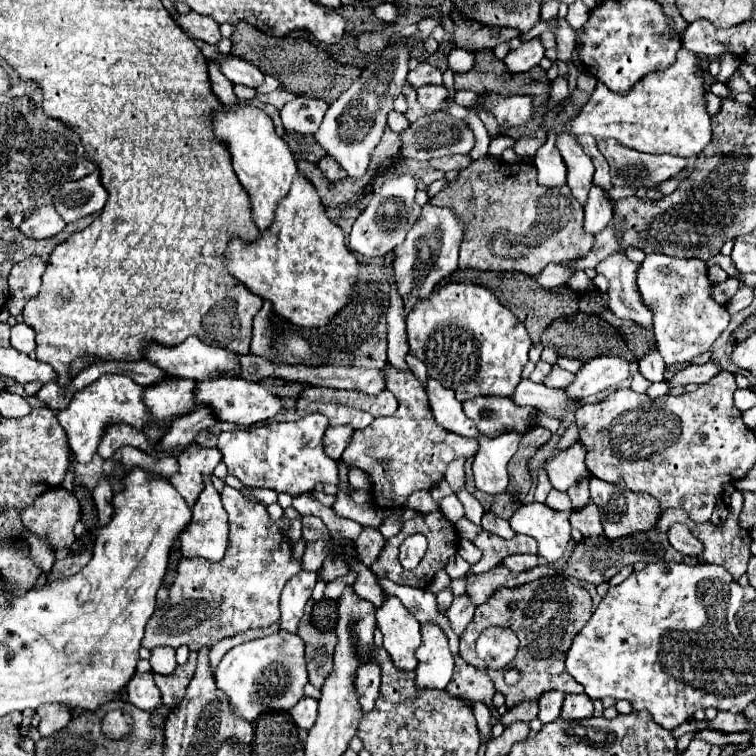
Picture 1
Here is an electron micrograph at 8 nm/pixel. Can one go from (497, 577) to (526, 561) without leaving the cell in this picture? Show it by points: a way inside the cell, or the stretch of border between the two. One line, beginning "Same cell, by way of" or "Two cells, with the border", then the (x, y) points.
Two cells, with the border (503, 563), (506, 566), (506, 569), (512, 570), (514, 573), (524, 573), (524, 571), (532, 570), (533, 568), (536, 568), (539, 565)

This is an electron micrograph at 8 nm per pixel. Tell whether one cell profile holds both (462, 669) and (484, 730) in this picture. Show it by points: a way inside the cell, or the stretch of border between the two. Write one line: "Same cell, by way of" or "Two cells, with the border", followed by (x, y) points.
Two cells, with the border (471, 704), (474, 701), (483, 701), (485, 702), (485, 704), (487, 704), (488, 707), (490, 707)

